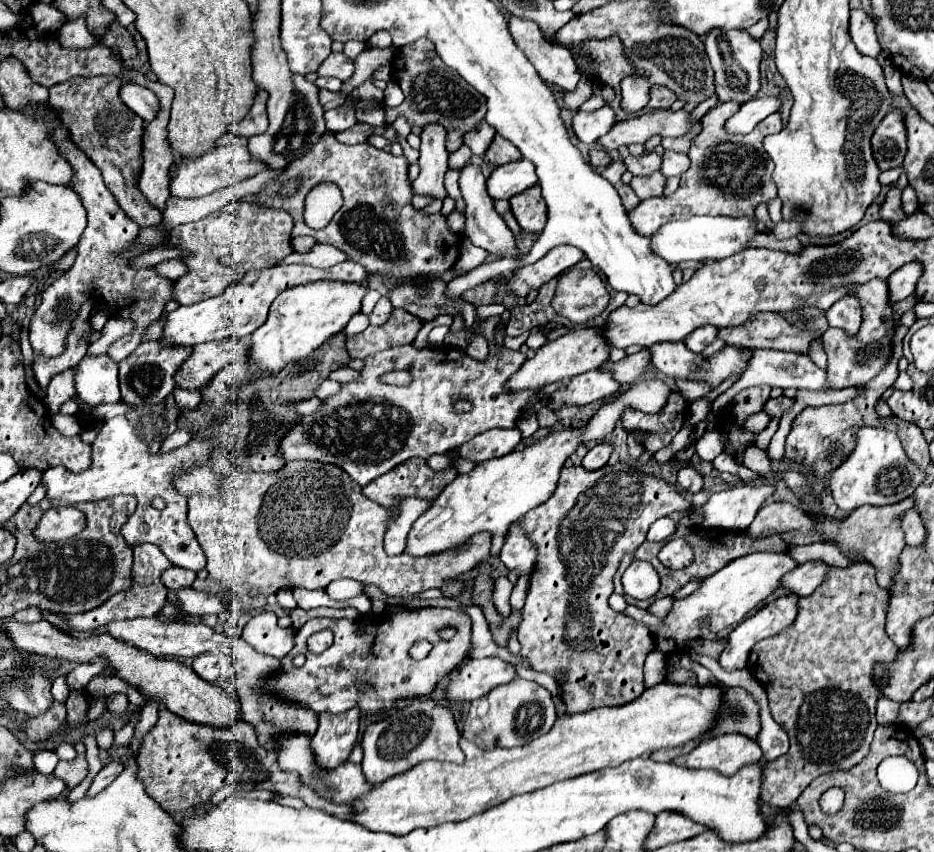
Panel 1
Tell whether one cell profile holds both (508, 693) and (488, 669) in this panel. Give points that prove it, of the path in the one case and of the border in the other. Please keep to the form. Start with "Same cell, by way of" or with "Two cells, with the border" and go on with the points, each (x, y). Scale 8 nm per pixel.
Two cells, with the border (468, 705), (473, 700), (486, 696), (493, 688), (508, 684), (511, 680), (518, 677)

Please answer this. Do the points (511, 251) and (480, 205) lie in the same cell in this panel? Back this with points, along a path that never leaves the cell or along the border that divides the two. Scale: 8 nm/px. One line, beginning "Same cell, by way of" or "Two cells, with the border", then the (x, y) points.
Same cell, by way of (490, 229)

